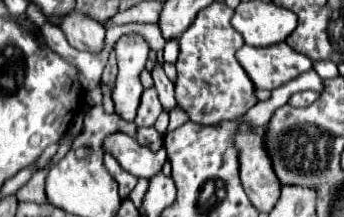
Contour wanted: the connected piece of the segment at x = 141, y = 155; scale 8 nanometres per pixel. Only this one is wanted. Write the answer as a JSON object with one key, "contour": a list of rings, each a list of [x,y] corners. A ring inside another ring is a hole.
{"contour":[[[122,132],[108,134],[104,138],[102,148],[104,152],[112,154],[126,172],[134,174],[136,178],[154,176],[164,166],[164,160],[167,159],[164,145],[157,152],[152,152],[146,146],[138,146],[134,138]]]}

